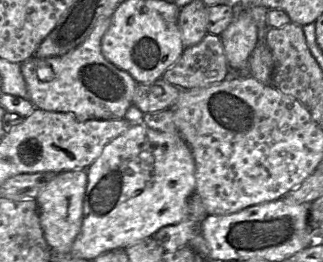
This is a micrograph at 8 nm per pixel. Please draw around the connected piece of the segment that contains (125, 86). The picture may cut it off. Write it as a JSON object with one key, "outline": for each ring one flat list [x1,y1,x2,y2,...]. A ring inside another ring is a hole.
{"outline":[[111,18,99,21,86,40,74,50,59,57,36,58,20,63,28,99,35,108,70,113,77,120,121,119,132,105,137,86,127,72,110,63,102,54,101,42]]}

